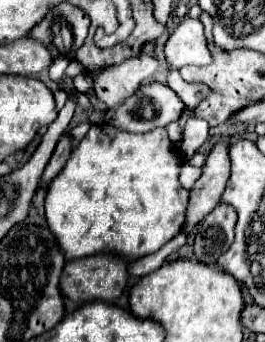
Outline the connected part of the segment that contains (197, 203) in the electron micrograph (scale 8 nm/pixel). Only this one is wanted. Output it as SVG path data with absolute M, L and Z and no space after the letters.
M218 143L212 149L202 171L202 177L190 189L190 205L186 207L186 221L182 229L184 233L190 233L220 203L220 195L230 177L226 143Z

